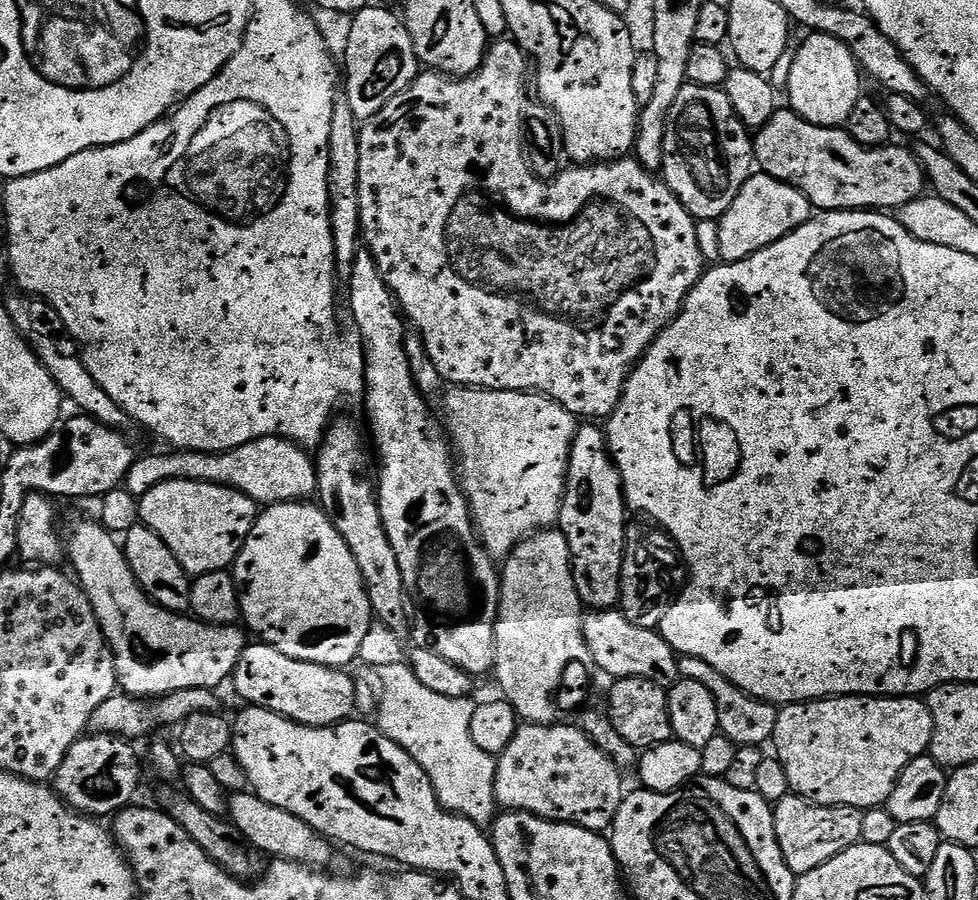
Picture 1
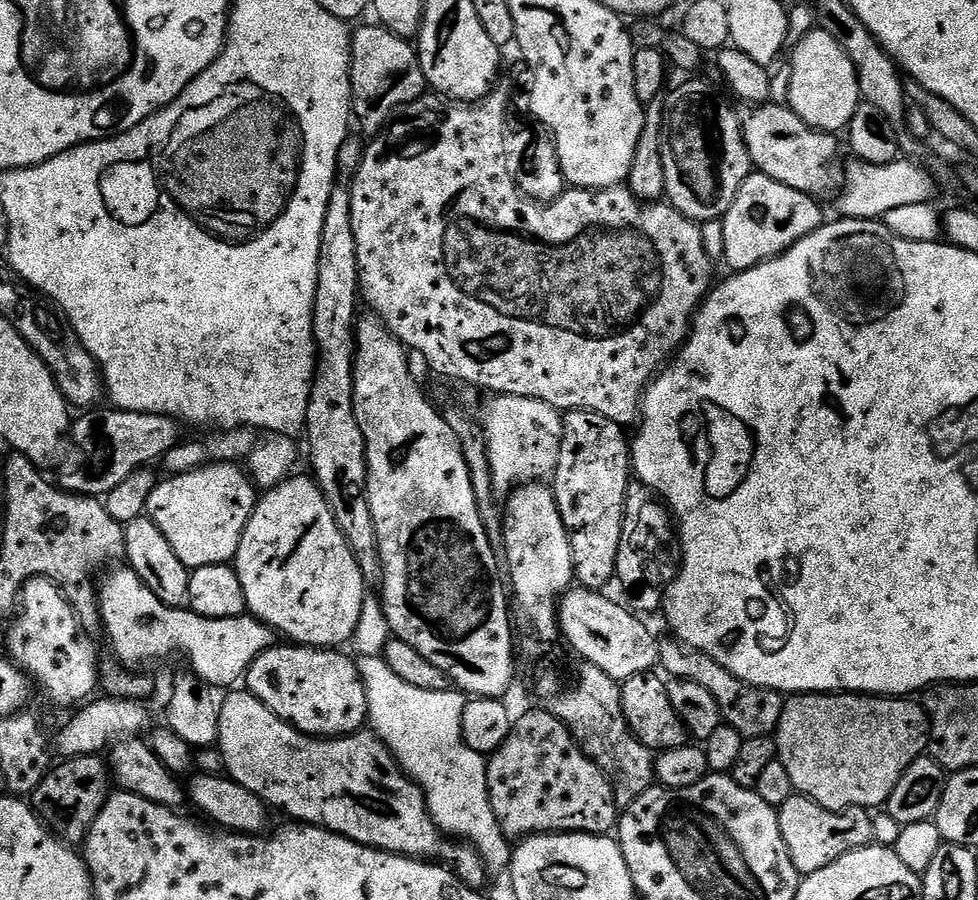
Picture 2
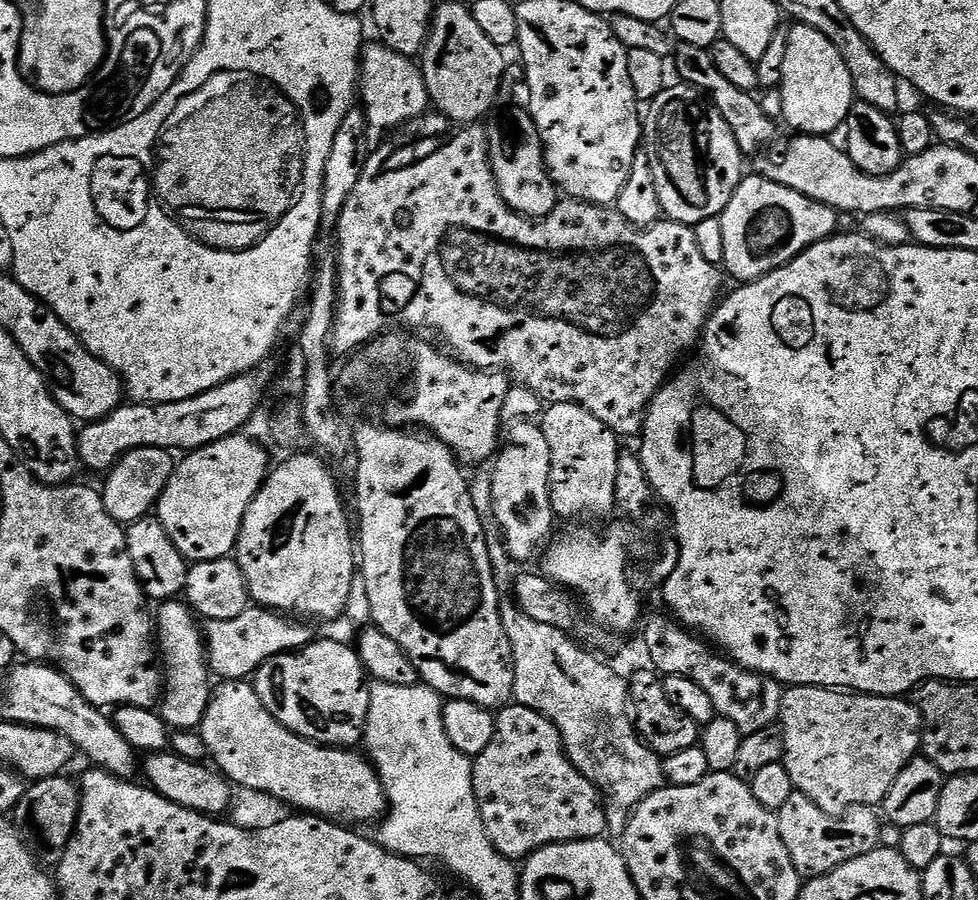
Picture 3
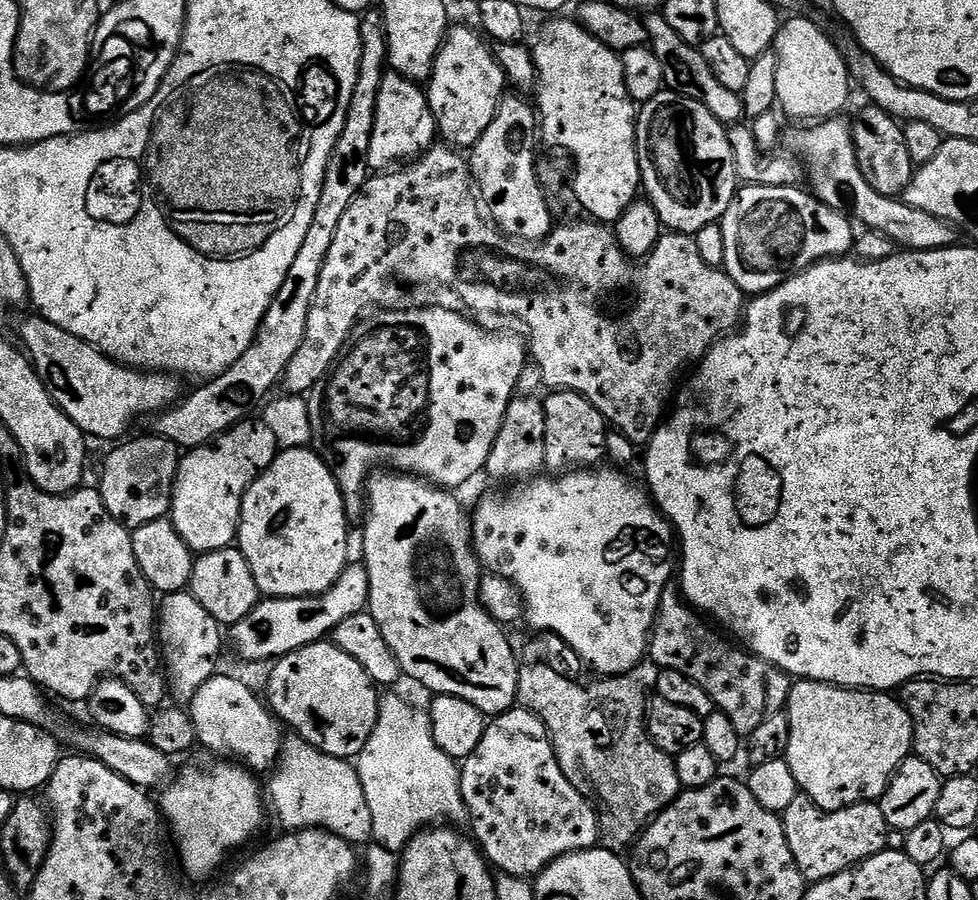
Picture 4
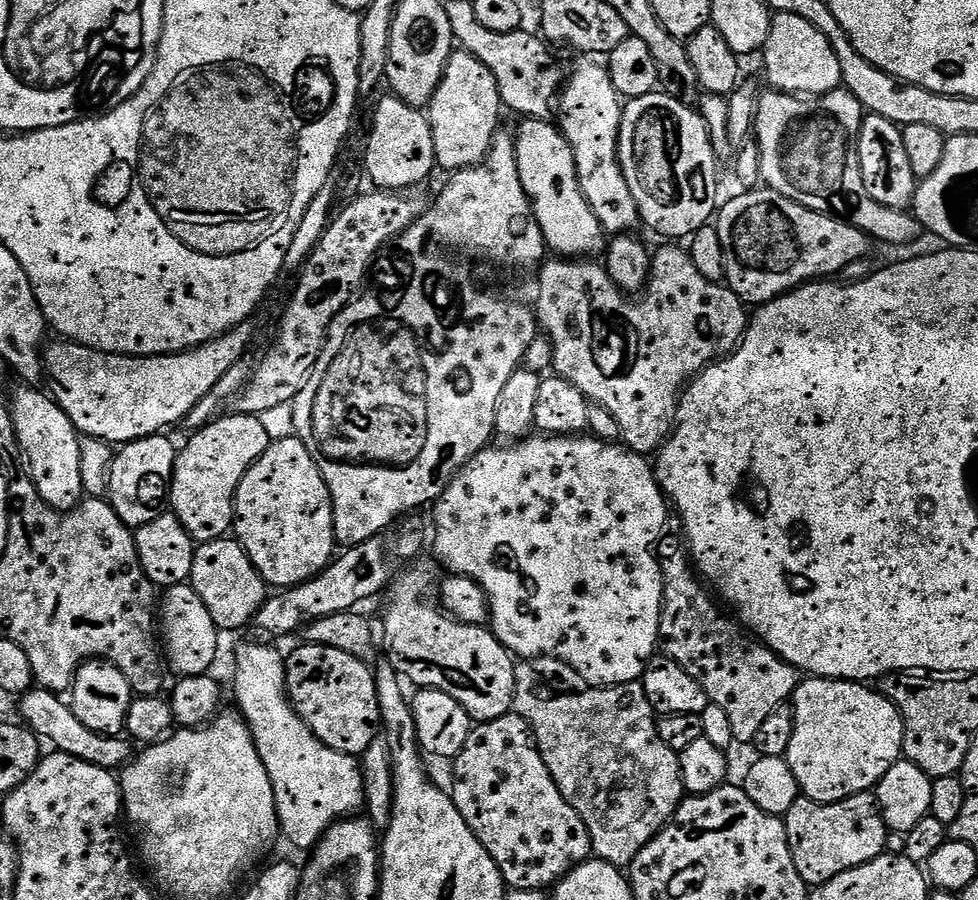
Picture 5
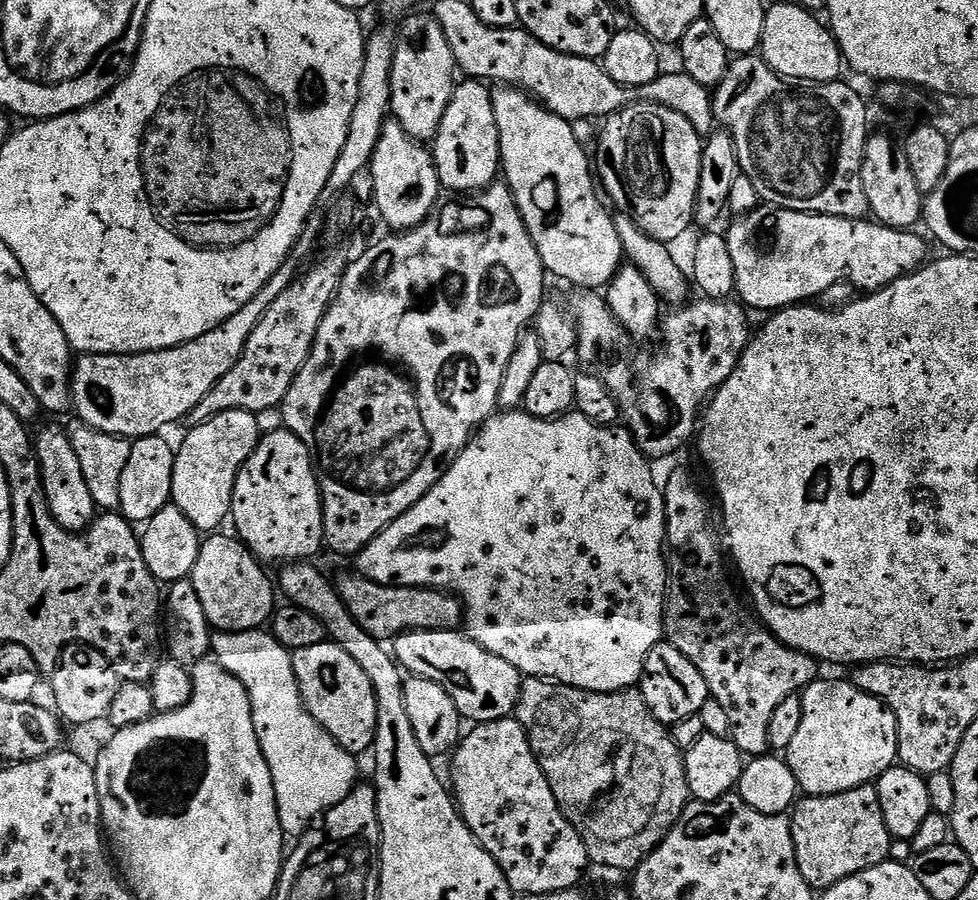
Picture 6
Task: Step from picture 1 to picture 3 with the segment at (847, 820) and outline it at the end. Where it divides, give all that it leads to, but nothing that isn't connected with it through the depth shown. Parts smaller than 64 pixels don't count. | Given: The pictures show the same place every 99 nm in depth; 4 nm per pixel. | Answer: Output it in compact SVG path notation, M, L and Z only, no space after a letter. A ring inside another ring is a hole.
M793 790L790 798L782 805L778 818L778 834L782 834L782 842L786 842L786 850L790 854L790 862L794 862L801 877L826 876L838 866L850 862L854 858L862 858L862 854L870 854L880 845L880 828L882 820L875 816L868 806L849 808L842 813L822 810L806 794Z

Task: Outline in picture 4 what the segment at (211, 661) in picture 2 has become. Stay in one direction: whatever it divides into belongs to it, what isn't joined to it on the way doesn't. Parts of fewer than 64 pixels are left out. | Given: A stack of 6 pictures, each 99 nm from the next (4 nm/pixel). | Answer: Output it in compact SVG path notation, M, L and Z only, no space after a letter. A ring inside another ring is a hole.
M352 562L344 573L320 596L264 598L237 624L231 625L232 648L244 660L275 661L307 644L323 641L350 614L368 607L368 572L363 563Z

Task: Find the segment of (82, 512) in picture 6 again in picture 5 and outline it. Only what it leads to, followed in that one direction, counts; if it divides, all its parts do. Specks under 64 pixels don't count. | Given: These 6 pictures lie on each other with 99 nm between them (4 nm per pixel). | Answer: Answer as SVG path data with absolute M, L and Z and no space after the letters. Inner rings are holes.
M20 386L10 399L16 443L28 459L27 475L34 482L38 494L51 508L69 512L85 499L81 473L79 444L81 433L77 432L72 419L60 409L47 391L39 392L36 386Z

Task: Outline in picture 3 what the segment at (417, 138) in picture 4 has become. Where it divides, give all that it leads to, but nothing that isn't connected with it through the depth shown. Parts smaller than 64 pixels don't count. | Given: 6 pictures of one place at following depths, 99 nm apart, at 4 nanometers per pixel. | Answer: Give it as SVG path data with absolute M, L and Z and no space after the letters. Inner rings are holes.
M382 42L375 43L369 43L360 58L358 96L364 99L362 107L368 115L368 139L380 142L393 130L419 121L429 111L430 101L421 65L413 57L398 54Z

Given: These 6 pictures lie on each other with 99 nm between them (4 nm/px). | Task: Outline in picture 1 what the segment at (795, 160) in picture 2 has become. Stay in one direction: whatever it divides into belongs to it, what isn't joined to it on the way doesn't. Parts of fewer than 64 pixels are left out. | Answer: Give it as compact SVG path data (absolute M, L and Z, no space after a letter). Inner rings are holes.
M781 107L770 118L765 128L759 129L754 136L754 160L759 171L765 176L786 182L799 190L820 212L843 212L845 210L897 210L911 200L925 195L926 181L920 159L909 148L885 146L867 148L859 144L843 127L823 128L801 118L791 107Z

